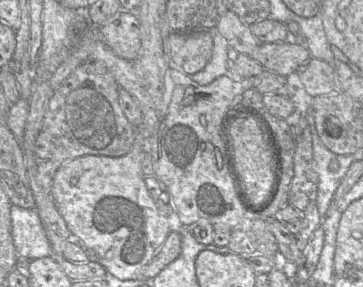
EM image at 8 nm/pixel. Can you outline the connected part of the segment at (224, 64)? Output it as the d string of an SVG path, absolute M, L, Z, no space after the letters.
M216 29L209 30L212 32L213 51L209 62L199 72L188 75L199 85L208 85L217 78L228 74L228 48L229 45L226 39L216 31Z

